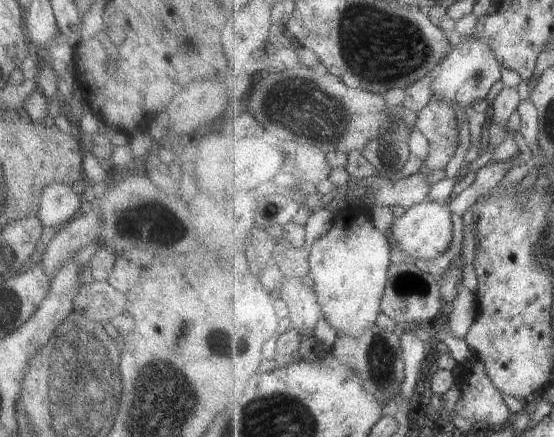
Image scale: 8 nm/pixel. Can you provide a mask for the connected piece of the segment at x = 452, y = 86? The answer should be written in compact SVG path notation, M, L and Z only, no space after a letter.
M472 35L467 39L463 44L457 44L441 61L433 82L435 98L443 98L456 109L458 115L463 115L465 110L471 109L479 100L484 100L493 84L501 81L503 70L489 44L473 38Z

